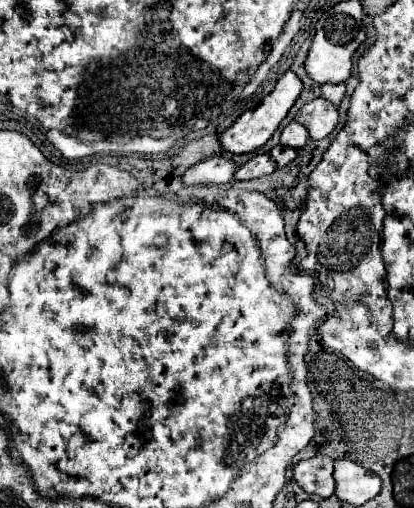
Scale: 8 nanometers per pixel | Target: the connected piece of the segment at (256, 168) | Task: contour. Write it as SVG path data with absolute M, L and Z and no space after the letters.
M262 153L262 155L256 155L252 157L248 163L244 163L240 167L240 171L236 171L236 179L254 179L254 177L262 177L262 175L272 175L276 171L276 165L274 161L270 159L268 153Z

